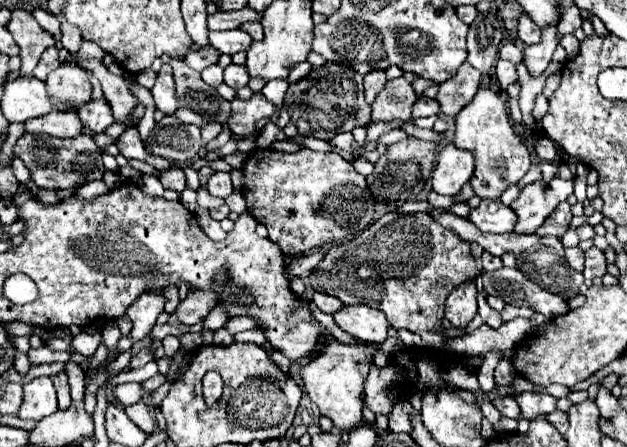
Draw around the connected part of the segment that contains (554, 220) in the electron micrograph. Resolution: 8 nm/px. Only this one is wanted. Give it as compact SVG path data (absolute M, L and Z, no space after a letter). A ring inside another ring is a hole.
M569 202L559 204L559 208L543 222L543 226L537 230L539 236L557 236L561 238L567 232L567 226L571 222L573 214L571 214L571 206Z

